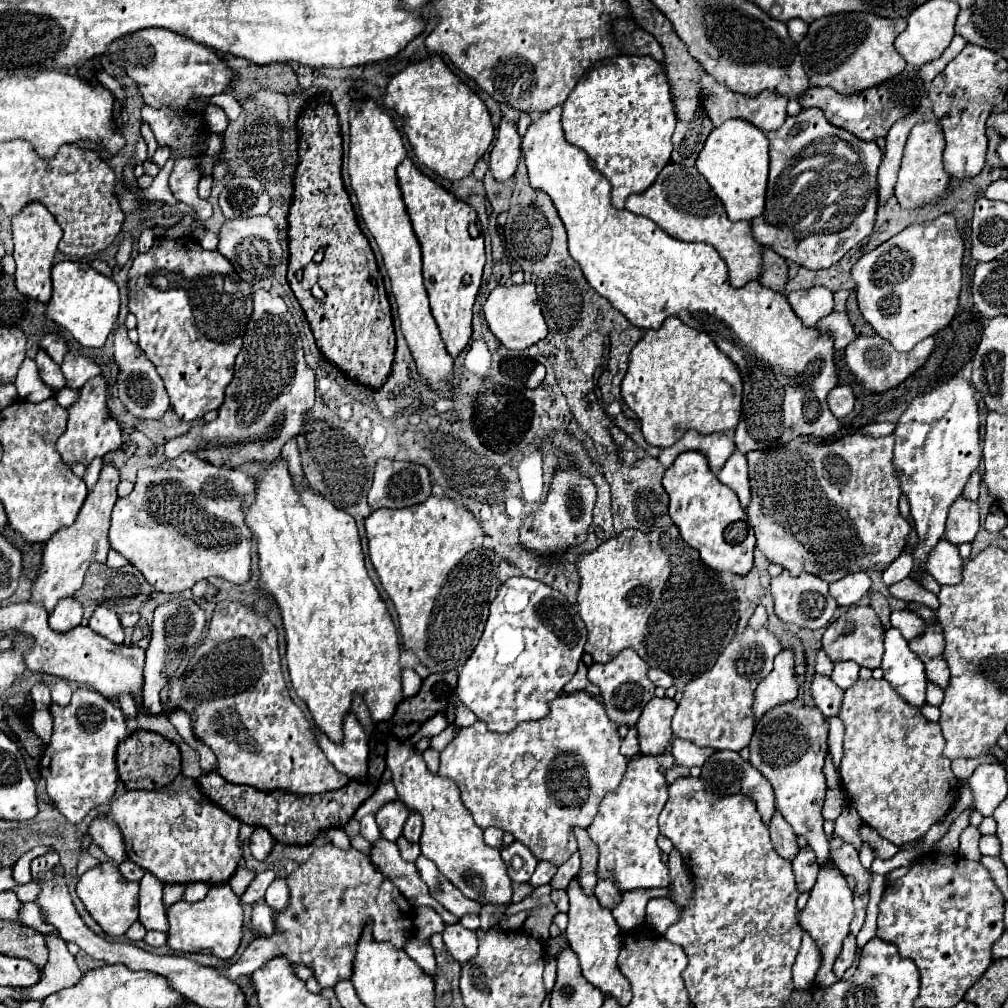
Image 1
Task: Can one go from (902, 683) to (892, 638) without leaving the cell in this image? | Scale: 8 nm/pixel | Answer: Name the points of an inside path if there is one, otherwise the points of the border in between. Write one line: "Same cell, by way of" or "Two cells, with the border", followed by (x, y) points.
Same cell, by way of (893, 661)

